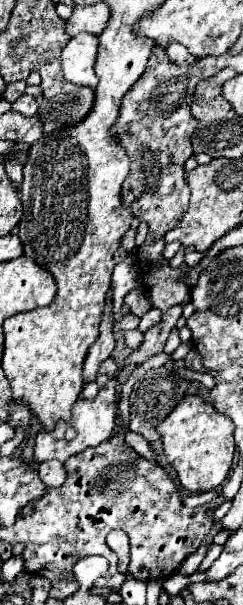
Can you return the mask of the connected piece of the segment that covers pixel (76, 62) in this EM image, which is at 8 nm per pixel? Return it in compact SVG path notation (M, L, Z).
M80 33L72 37L62 49L62 69L64 77L70 83L86 85L92 89L96 87L98 83L98 75L94 71L96 51L98 51L96 39L98 37L92 33Z

